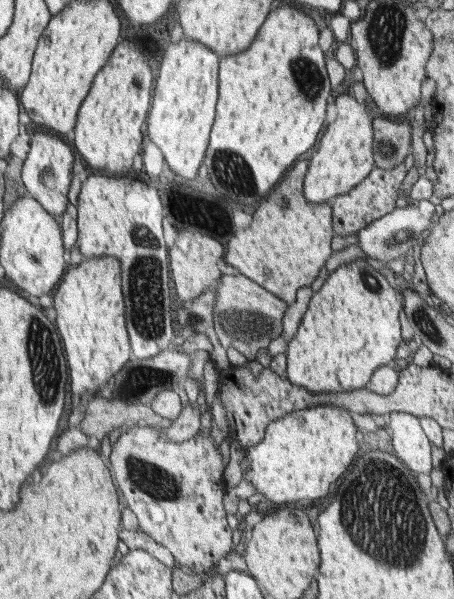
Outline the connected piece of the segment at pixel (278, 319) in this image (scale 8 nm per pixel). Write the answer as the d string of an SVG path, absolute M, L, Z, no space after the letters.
M224 274L213 290L216 291L214 311L254 311L270 319L272 333L274 329L276 333L283 331L283 317L290 306L244 274Z

